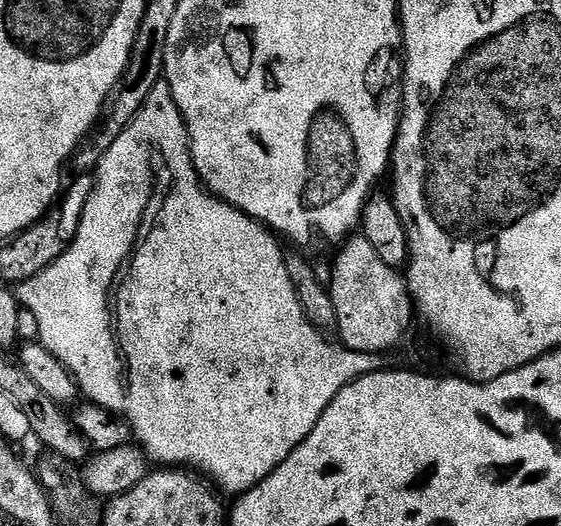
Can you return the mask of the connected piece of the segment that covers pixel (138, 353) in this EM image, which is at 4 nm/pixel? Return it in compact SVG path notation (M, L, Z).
M167 83L152 85L148 101L136 113L136 117L112 141L112 149L104 153L92 179L90 196L77 220L78 232L72 245L48 269L36 273L28 281L17 284L18 302L25 310L36 317L40 325L38 339L43 347L62 362L78 382L78 390L89 402L105 411L121 417L130 424L133 438L151 464L166 469L193 469L201 473L219 492L227 491L231 497L246 494L264 477L268 477L299 447L316 429L324 409L332 405L336 393L344 389L361 375L371 375L379 370L379 356L368 351L349 351L337 342L329 343L319 328L313 327L292 289L292 277L288 277L286 255L282 251L273 231L262 226L240 209L217 199L202 185L198 170L190 156L190 138L186 132L186 122L172 97L172 89Z

